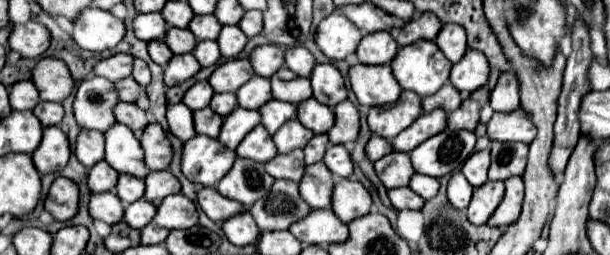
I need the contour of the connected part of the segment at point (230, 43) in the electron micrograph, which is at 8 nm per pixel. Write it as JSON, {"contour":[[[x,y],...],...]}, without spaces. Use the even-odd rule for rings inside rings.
{"contour":[[[227,25],[221,29],[219,33],[219,39],[217,39],[217,45],[219,45],[219,51],[225,59],[233,59],[247,43],[247,37],[245,33],[235,25]]]}

